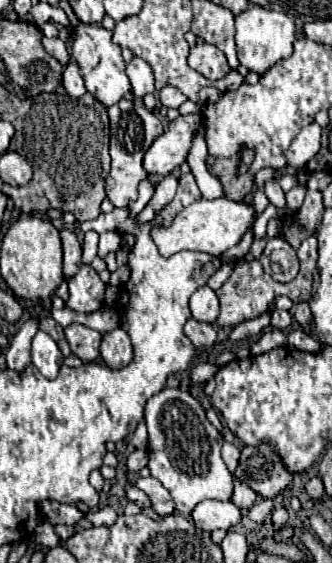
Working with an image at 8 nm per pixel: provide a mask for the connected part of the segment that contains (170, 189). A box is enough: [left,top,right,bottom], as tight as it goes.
[138,175,178,223]

